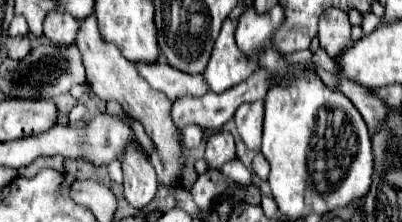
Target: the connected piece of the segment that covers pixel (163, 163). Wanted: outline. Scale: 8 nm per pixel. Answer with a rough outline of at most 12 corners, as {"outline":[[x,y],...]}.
{"outline":[[94,16],[76,44],[88,84],[142,122],[160,186],[180,190],[188,156],[170,100],[140,78]]}

